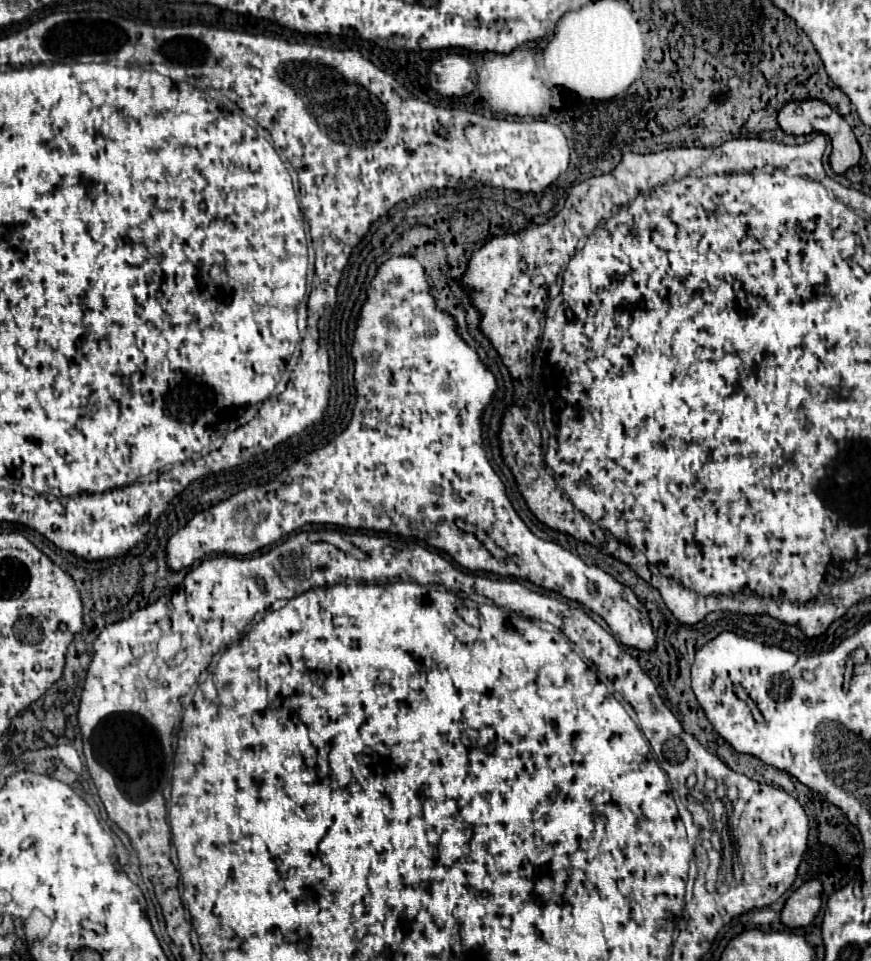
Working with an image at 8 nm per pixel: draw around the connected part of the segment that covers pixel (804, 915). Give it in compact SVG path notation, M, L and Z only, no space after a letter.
M810 880L802 884L798 890L794 890L780 912L782 924L788 928L808 926L820 910L820 904L822 904L820 892L822 892L822 884L818 880Z

